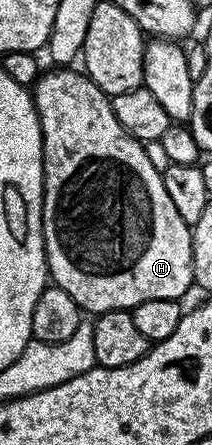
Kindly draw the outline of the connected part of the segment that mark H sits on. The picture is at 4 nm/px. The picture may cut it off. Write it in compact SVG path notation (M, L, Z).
M51 69L45 70L34 84L36 112L40 118L42 129L42 145L44 146L44 258L48 260L48 273L51 282L57 287L66 289L70 297L79 305L81 312L99 313L101 311L126 311L142 305L142 301L151 299L183 300L188 286L193 286L192 277L192 229L189 223L182 221L178 209L174 209L174 201L170 201L170 193L166 193L164 176L161 171L150 165L150 157L146 157L144 144L135 139L114 117L112 100L104 90L83 70Z

